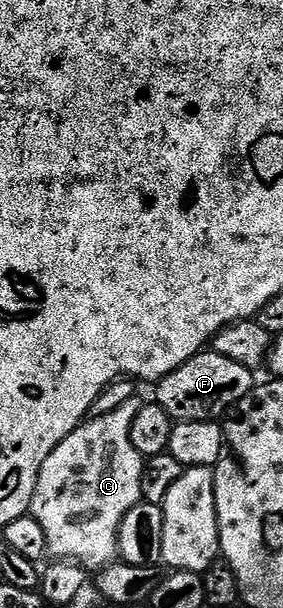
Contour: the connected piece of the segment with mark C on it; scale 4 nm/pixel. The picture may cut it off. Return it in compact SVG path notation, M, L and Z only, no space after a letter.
M136 396L125 400L121 408L109 412L100 418L84 421L66 438L41 464L41 472L37 476L37 488L31 501L30 517L45 528L47 537L47 553L52 559L78 562L89 572L99 572L119 558L119 525L121 520L138 502L143 501L143 455L133 448L129 440L129 428L133 424L133 416L144 406L142 397Z

